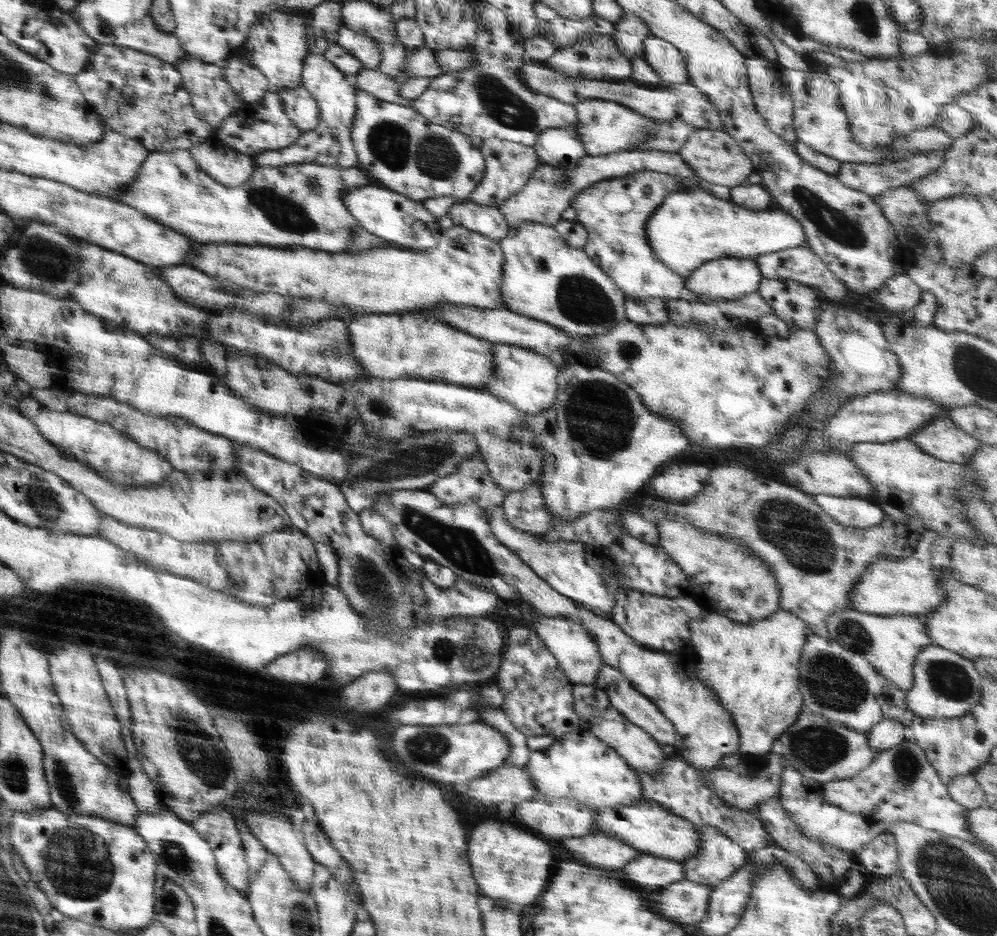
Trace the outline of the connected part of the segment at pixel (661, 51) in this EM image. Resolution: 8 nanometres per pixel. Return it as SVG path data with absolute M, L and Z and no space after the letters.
M652 35L644 42L643 56L662 77L662 84L675 86L688 82L684 57L674 45Z

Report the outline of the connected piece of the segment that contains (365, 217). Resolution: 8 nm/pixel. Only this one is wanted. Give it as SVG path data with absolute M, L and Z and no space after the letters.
M380 184L358 186L356 190L342 194L342 201L364 230L377 238L387 240L393 247L426 251L441 242L443 230L439 227L439 218L428 212L422 202L413 201Z

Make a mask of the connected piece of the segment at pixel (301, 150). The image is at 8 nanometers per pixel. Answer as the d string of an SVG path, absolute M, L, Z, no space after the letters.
M308 52L304 56L301 79L303 87L316 99L320 109L320 122L309 133L301 133L298 140L283 149L262 151L252 156L256 167L284 166L296 163L320 163L324 166L356 167L358 155L352 144L352 124L356 118L355 96L357 89L348 84L346 75L342 74L323 55Z

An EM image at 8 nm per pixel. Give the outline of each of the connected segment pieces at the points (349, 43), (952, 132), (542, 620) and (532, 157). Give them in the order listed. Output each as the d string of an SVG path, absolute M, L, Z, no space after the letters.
M340 26L340 30L336 34L337 44L357 56L361 60L363 68L381 69L383 52L369 35L354 32L344 26Z
M955 102L942 106L934 127L944 130L952 140L977 128L978 121L964 107Z
M540 613L535 614L533 626L550 653L556 657L560 670L568 677L570 683L594 685L600 668L606 663L602 661L596 639L586 627L568 617L547 617Z
M496 138L483 139L479 149L484 156L486 170L484 170L482 182L476 186L474 192L470 194L470 198L467 200L481 205L500 206L504 200L511 197L514 193L518 193L524 187L528 179L533 176L532 171L542 163L533 146L517 142Z

